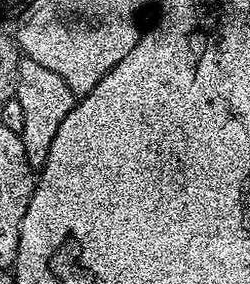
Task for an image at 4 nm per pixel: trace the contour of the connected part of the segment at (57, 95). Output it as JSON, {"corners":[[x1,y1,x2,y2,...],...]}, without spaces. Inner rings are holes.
{"corners":[[21,57,18,61,16,107,22,116,22,126,18,128,23,142,24,152,33,168,40,168,47,162,48,150,56,138,56,131,63,123,64,117,74,107,76,97,68,84,50,70,32,58]]}

